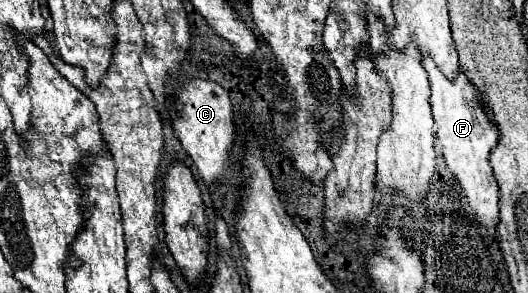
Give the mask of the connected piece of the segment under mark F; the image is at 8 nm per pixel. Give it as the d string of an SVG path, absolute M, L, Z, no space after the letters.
M423 58L423 68L427 70L431 82L431 108L435 118L435 134L441 140L447 168L457 178L461 196L467 200L473 216L481 220L481 230L495 240L499 224L499 208L497 208L499 186L493 178L489 152L497 144L497 128L483 110L483 104L479 102L473 84L469 84L469 80L463 74L459 74L453 82L447 82L431 58Z

